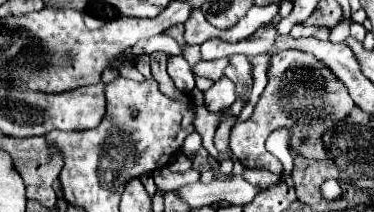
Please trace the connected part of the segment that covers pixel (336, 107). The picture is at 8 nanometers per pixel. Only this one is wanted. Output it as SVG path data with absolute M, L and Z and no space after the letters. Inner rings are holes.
M285 49L271 57L269 83L255 105L255 113L247 121L231 129L231 151L249 169L267 169L271 173L281 175L283 165L265 149L265 141L275 129L289 127L289 147L295 149L297 155L305 159L325 161L327 151L323 147L321 135L329 131L337 121L345 119L351 113L353 105L355 103L349 97L345 85L341 85L341 81L333 77L331 69L325 69L325 65L315 61L315 57L309 53ZM281 95L289 95L289 105L281 101Z

